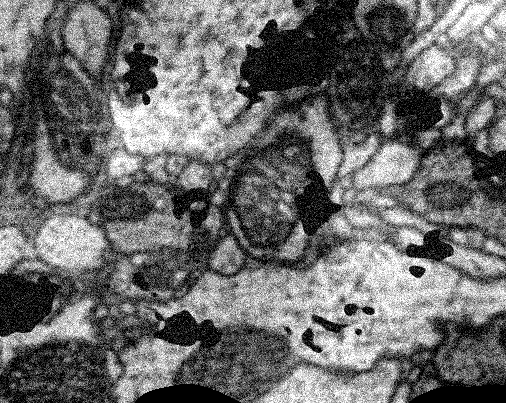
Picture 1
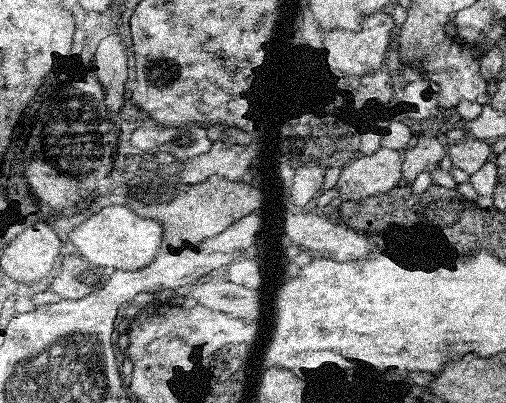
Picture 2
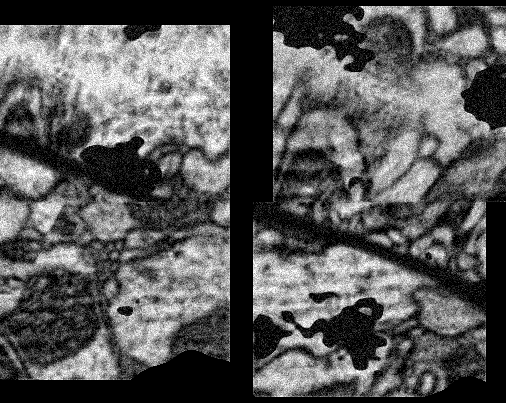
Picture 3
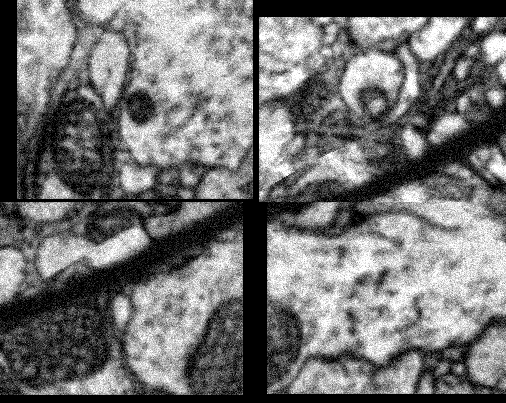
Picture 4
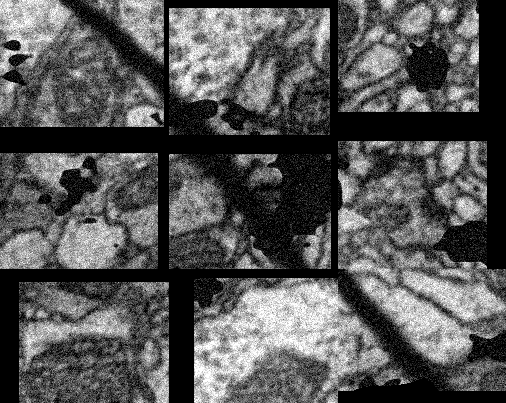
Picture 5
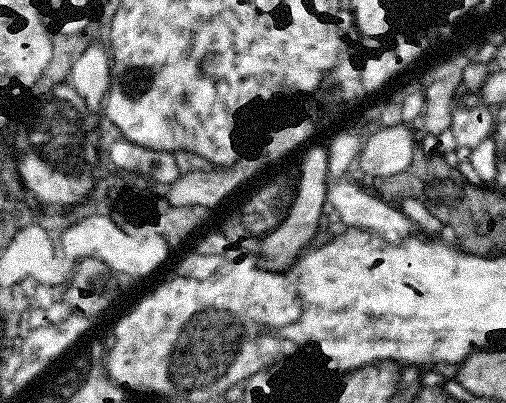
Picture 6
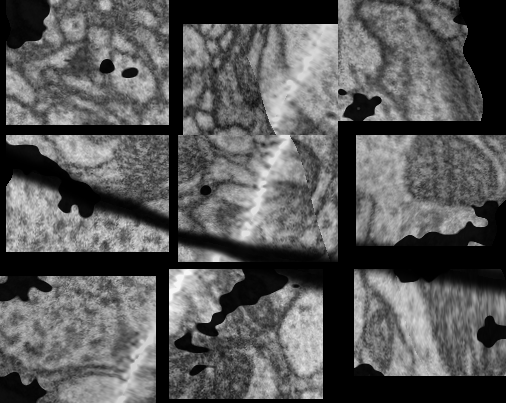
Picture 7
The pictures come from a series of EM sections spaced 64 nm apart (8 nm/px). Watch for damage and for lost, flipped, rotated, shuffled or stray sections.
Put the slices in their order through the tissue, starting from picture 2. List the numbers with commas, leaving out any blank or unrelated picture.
2, 6, 7, 4, 1, 5, 3

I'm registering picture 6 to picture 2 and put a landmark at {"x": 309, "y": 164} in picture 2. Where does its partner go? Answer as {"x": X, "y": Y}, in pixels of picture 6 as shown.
{"x": 344, "y": 140}

